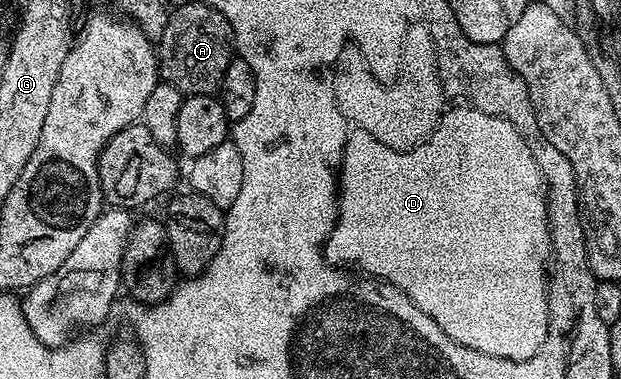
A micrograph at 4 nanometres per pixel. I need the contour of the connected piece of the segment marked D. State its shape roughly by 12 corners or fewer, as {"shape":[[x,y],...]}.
{"shape":[[451,105],[347,133],[327,262],[513,362],[550,327],[546,179]]}

